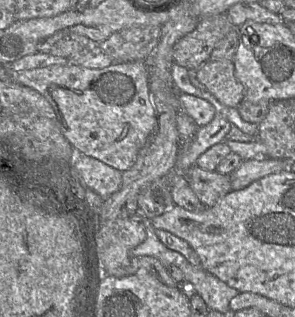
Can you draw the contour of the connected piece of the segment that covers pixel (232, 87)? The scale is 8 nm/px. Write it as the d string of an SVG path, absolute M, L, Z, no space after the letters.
M209 59L196 69L198 81L221 104L237 108L244 100L244 87L235 75L233 60Z

